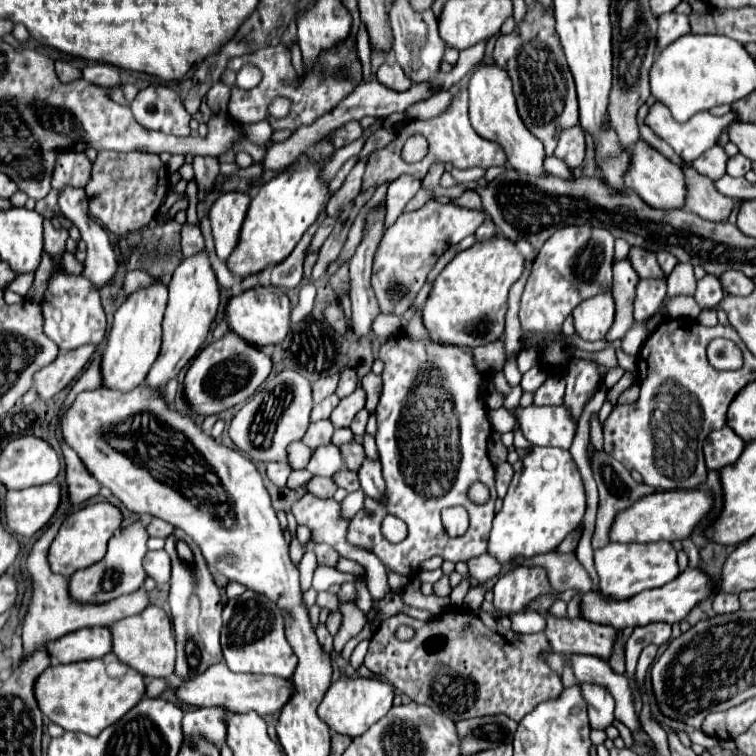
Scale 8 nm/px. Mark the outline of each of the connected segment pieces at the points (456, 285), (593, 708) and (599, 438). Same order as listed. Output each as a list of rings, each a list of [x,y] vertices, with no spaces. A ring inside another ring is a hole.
[[[495,237],[491,241],[475,243],[473,247],[457,253],[447,267],[439,273],[433,283],[433,289],[421,309],[423,325],[431,335],[439,335],[441,343],[451,343],[459,347],[479,347],[491,341],[497,341],[505,327],[505,311],[507,311],[507,293],[509,287],[519,279],[523,271],[523,255],[515,249],[515,245],[505,237]]]
[[[583,683],[581,685],[583,699],[587,703],[587,713],[589,713],[589,723],[593,729],[605,729],[611,725],[615,701],[611,697],[611,691],[607,687],[599,687],[593,683]]]
[[[591,415],[589,419],[589,425],[591,425],[591,443],[595,447],[603,447],[603,433],[601,433],[601,423],[599,423],[599,415]]]

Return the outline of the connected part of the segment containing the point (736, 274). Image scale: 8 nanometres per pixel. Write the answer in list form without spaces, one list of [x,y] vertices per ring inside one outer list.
[[[727,271],[727,275],[723,275],[721,287],[723,291],[727,291],[729,295],[739,295],[745,297],[753,291],[753,281],[749,277],[745,277],[741,271]]]

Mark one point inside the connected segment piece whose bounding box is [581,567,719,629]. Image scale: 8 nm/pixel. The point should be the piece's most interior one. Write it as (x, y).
(671, 603)

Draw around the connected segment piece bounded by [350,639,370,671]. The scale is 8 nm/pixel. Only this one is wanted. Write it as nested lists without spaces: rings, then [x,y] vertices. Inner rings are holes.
[[[363,640],[357,647],[354,649],[350,663],[353,668],[357,671],[360,665],[363,663],[365,655],[367,654],[370,640]]]

